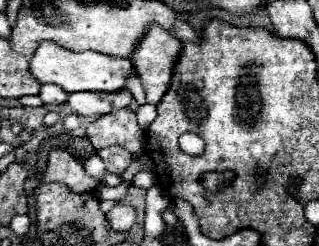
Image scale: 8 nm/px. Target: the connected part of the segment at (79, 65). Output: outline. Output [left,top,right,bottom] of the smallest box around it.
[30,41,132,91]

